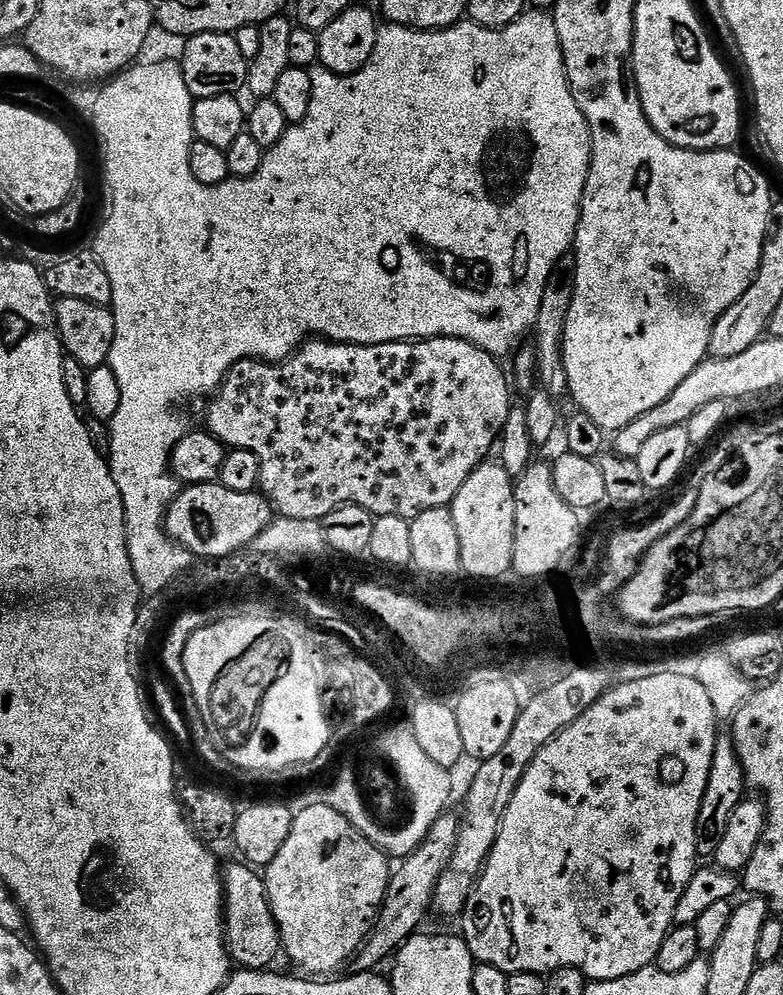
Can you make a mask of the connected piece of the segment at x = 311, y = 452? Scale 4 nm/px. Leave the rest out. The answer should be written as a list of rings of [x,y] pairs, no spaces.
[[[435,336],[429,340],[413,340],[398,344],[337,344],[323,338],[312,338],[300,345],[295,356],[283,362],[243,360],[234,365],[224,377],[220,391],[215,393],[208,408],[207,431],[212,432],[229,449],[250,450],[260,463],[259,491],[268,497],[268,503],[286,519],[324,521],[343,504],[362,506],[373,516],[397,516],[411,522],[426,510],[448,508],[452,499],[462,490],[462,482],[493,455],[498,437],[506,426],[514,401],[508,389],[508,376],[499,359],[486,350],[453,336]]]

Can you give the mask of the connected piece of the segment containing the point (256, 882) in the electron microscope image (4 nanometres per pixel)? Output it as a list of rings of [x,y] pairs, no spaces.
[[[247,863],[232,864],[223,869],[222,879],[224,881],[224,942],[228,946],[229,957],[236,960],[241,969],[244,970],[268,970],[282,952],[280,943],[280,931],[276,925],[276,919],[272,913],[272,907],[268,901],[268,887],[264,884],[264,876],[255,867]]]

